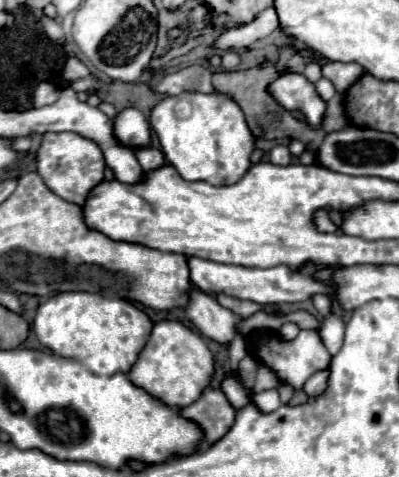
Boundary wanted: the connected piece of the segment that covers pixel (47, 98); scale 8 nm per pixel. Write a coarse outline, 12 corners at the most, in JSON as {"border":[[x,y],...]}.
{"border":[[51,82],[35,88],[33,104],[47,106],[59,98],[59,88]]}

